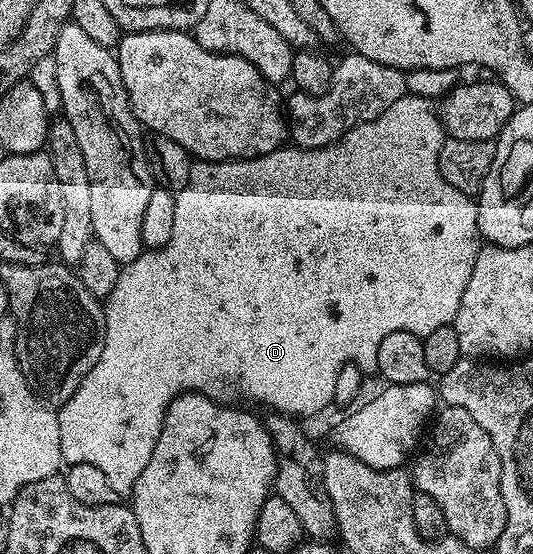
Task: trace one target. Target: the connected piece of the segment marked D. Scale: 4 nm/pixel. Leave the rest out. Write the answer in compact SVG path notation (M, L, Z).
M407 93L379 117L358 122L343 138L326 147L306 149L283 145L278 151L254 159L194 162L189 168L187 185L176 192L171 241L156 249L142 250L138 259L124 264L115 281L115 289L111 289L109 298L104 300L103 353L91 373L83 377L79 389L75 389L57 411L62 460L66 464L96 465L107 476L107 482L115 488L117 496L132 496L139 473L147 469L147 461L151 461L151 453L155 453L155 441L159 441L165 414L176 395L196 393L220 400L224 391L233 390L270 407L268 410L278 415L317 415L333 403L335 377L339 377L348 363L354 363L363 373L376 372L383 337L400 331L424 337L435 333L435 329L450 326L459 313L459 301L463 301L467 281L471 281L471 269L475 269L475 257L482 238L474 196L459 193L459 189L447 185L443 173L439 173L439 149L443 149L446 138L445 127L434 104L432 107L423 96Z

